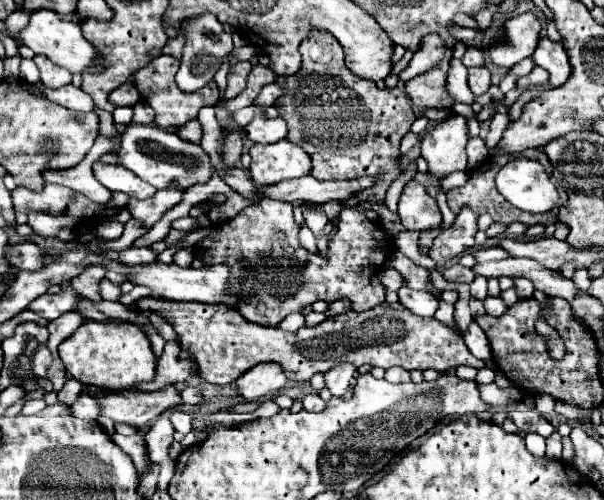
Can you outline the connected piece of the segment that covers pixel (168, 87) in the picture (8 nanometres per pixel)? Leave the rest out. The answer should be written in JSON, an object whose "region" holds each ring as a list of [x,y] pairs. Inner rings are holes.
{"region":[[[159,56],[155,60],[151,60],[145,68],[137,70],[133,74],[133,82],[141,94],[141,98],[155,110],[155,122],[159,128],[171,128],[171,126],[183,126],[189,120],[197,118],[197,112],[203,106],[213,106],[215,98],[219,94],[217,84],[209,82],[205,88],[197,90],[197,92],[181,92],[175,84],[175,74],[179,68],[179,60],[173,56]]]}

